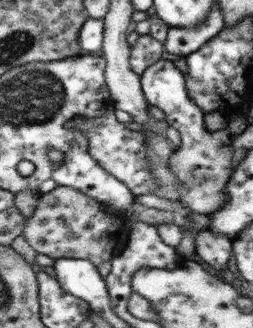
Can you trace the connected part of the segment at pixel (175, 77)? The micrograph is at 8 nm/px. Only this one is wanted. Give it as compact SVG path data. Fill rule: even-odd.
M161 58L143 71L140 83L148 104L160 108L168 124L177 128L181 135L181 147L174 150L169 164L178 182L182 183L181 203L191 212L209 216L226 202L227 193L224 189L233 172L230 168L234 154L230 146L232 137L225 129L211 132L205 128L203 122L205 112L201 112L197 104L189 98L185 76L170 60Z

